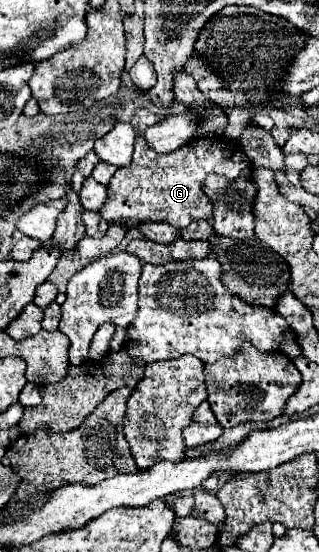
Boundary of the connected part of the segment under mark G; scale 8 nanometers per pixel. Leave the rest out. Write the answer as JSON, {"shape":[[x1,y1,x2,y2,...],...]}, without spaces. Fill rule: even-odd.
{"shape":[[138,132,132,166,118,168,108,186,106,206,102,206,98,214,108,222,168,222,186,228,202,218,212,218,214,206,202,190,208,174,220,174,228,180,240,176,248,178,252,174,252,164,242,152,238,140,230,140,228,136,200,136,170,154,156,154,148,146,144,132]]}

